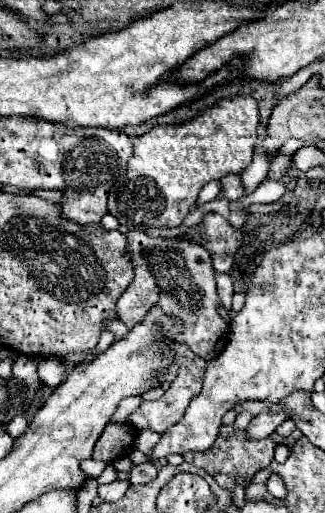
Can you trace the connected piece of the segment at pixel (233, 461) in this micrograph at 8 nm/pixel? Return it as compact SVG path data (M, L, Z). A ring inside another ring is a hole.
M237 430L231 436L219 436L209 450L187 452L187 454L183 454L183 458L185 458L185 462L191 462L191 464L207 470L207 474L211 474L221 488L233 492L237 478L243 478L243 486L247 488L251 484L251 478L255 476L255 472L259 472L261 468L267 468L273 462L275 446L277 444L271 438L251 440L251 438L245 438L245 430Z

